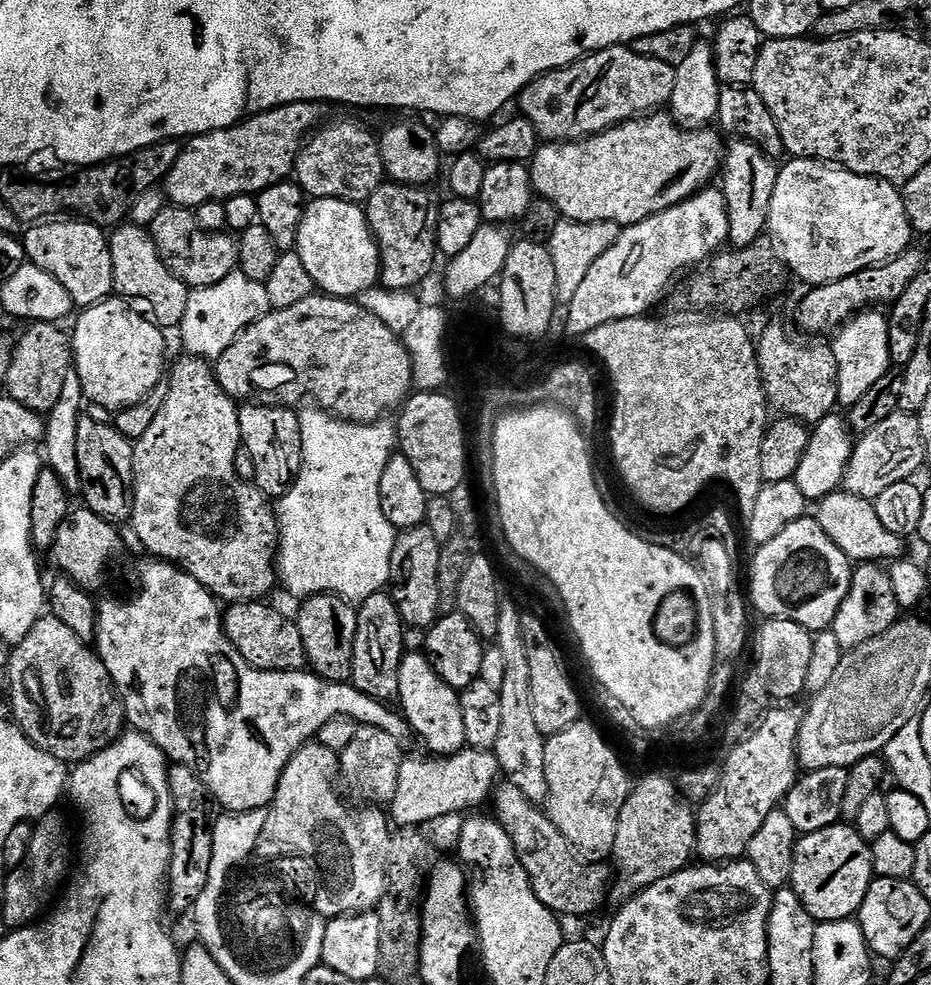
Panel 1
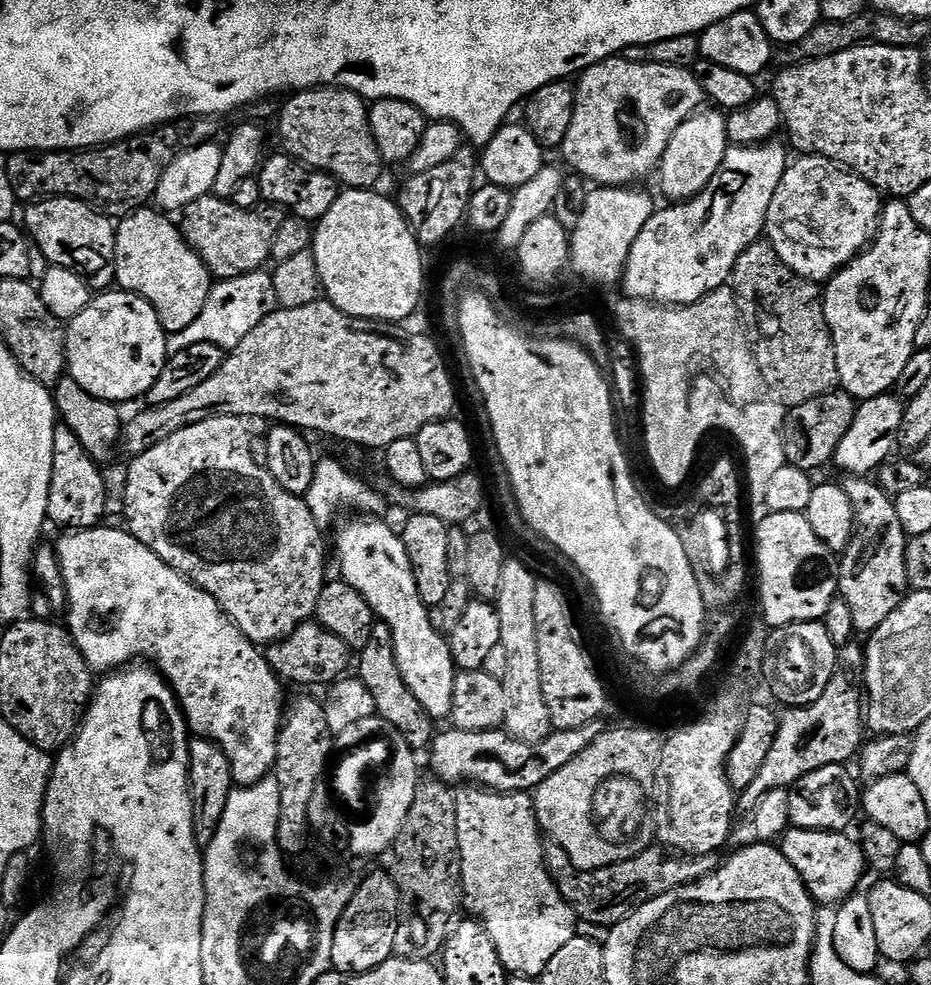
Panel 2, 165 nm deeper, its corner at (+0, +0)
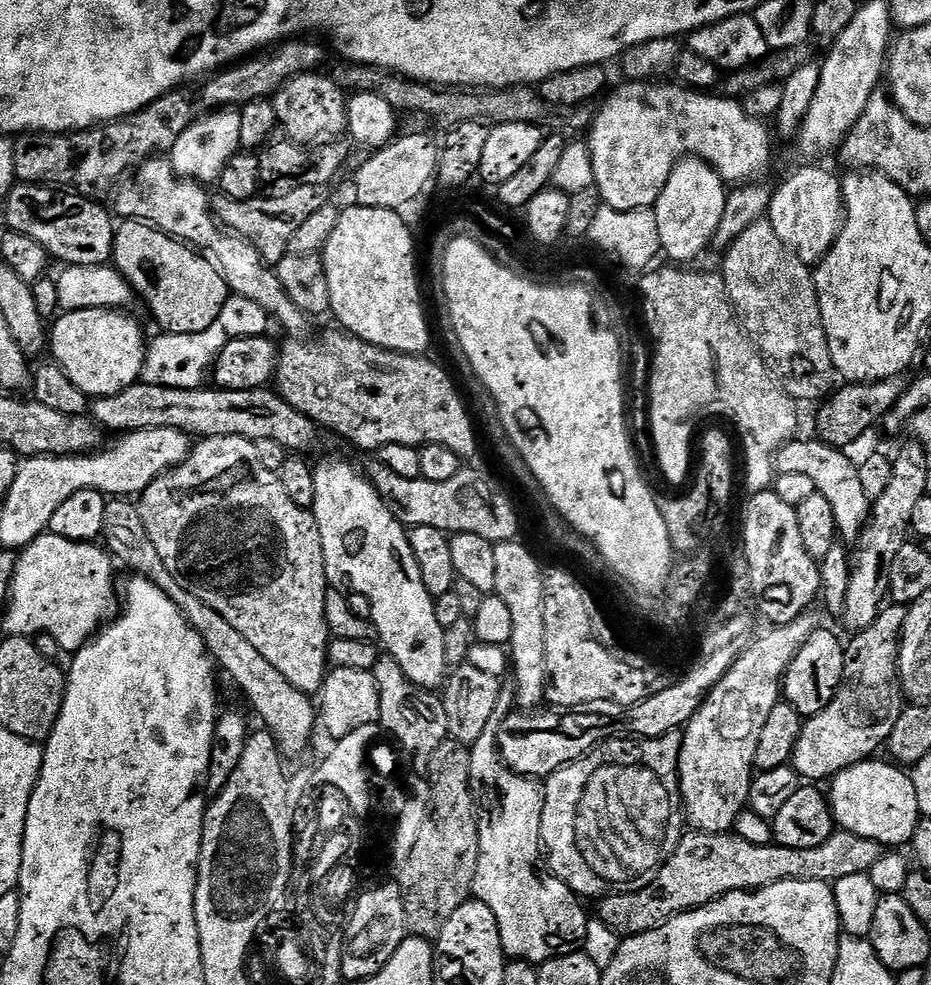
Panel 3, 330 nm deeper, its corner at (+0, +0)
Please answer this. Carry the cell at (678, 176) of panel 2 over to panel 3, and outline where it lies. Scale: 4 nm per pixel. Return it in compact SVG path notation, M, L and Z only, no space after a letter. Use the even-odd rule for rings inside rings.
M688 156L673 170L666 190L654 205L660 227L660 242L663 251L668 252L669 261L688 262L700 256L716 238L716 231L724 221L728 210L726 181L707 160L700 156Z

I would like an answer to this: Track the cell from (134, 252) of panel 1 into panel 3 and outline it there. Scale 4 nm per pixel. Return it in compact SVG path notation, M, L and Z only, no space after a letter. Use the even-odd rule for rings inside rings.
M124 220L116 229L116 241L112 251L115 267L124 273L134 285L135 291L148 299L150 307L156 311L160 324L165 333L174 335L198 334L210 328L222 313L222 308L230 297L230 289L223 272L207 255L187 245L183 240L176 239L169 232L163 232L154 224L144 220Z

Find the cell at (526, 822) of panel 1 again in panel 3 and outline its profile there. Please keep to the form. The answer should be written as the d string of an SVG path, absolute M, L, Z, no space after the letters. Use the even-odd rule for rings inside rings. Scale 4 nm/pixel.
M692 830L681 837L672 857L651 877L652 884L640 888L637 892L624 890L621 896L605 895L599 901L599 919L612 925L619 933L637 936L643 932L654 930L658 924L677 916L679 912L688 912L692 908L701 908L714 902L720 896L731 892L746 892L757 888L765 888L779 880L826 880L835 882L842 878L850 878L850 874L869 873L882 856L882 846L870 838L862 838L862 834L854 834L837 830L822 846L810 850L794 850L783 848L781 844L755 844L746 842L741 836L725 833L708 833Z

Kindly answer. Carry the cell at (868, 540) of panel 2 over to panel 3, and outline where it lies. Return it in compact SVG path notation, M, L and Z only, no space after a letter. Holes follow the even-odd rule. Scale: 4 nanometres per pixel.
M813 438L813 440L800 439L789 440L776 454L774 458L775 471L779 474L806 474L808 478L814 478L816 491L823 494L826 500L830 502L830 506L834 506L837 533L845 541L855 541L860 532L867 527L874 503L866 494L865 487L862 486L857 461L855 459L852 461L847 456L849 453L845 449L835 448L832 444L825 444L819 438Z

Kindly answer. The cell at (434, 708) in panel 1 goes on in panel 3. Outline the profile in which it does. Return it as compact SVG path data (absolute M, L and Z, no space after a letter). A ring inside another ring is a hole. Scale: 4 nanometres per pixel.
M328 456L319 465L318 463L314 468L316 477L314 478L314 486L316 487L316 500L311 506L311 513L315 516L318 526L320 527L320 533L322 534L322 546L324 547L324 565L328 567L329 577L335 578L336 576L340 580L345 580L354 591L360 596L365 596L366 599L372 603L372 612L370 611L370 619L376 626L376 634L379 643L386 649L387 655L391 656L393 660L398 662L398 666L402 666L402 670L406 674L406 678L410 678L413 682L419 686L419 688L426 688L429 690L436 690L445 683L446 677L450 672L450 665L446 658L446 638L444 633L446 629L438 622L438 617L435 613L436 601L430 594L430 590L426 590L426 582L422 578L422 570L418 566L418 558L414 554L414 550L410 546L408 541L409 529L405 527L399 516L390 507L387 500L376 489L375 484L367 475L360 476L360 472L352 464L347 464L340 456Z

